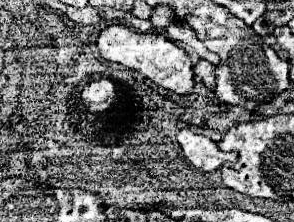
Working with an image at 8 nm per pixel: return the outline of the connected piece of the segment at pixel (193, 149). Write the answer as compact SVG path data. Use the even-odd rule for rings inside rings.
M181 129L177 135L177 141L181 145L183 155L191 161L193 167L201 171L215 171L227 161L235 161L235 153L223 153L219 151L217 143L213 143L209 137L195 135L189 129Z

